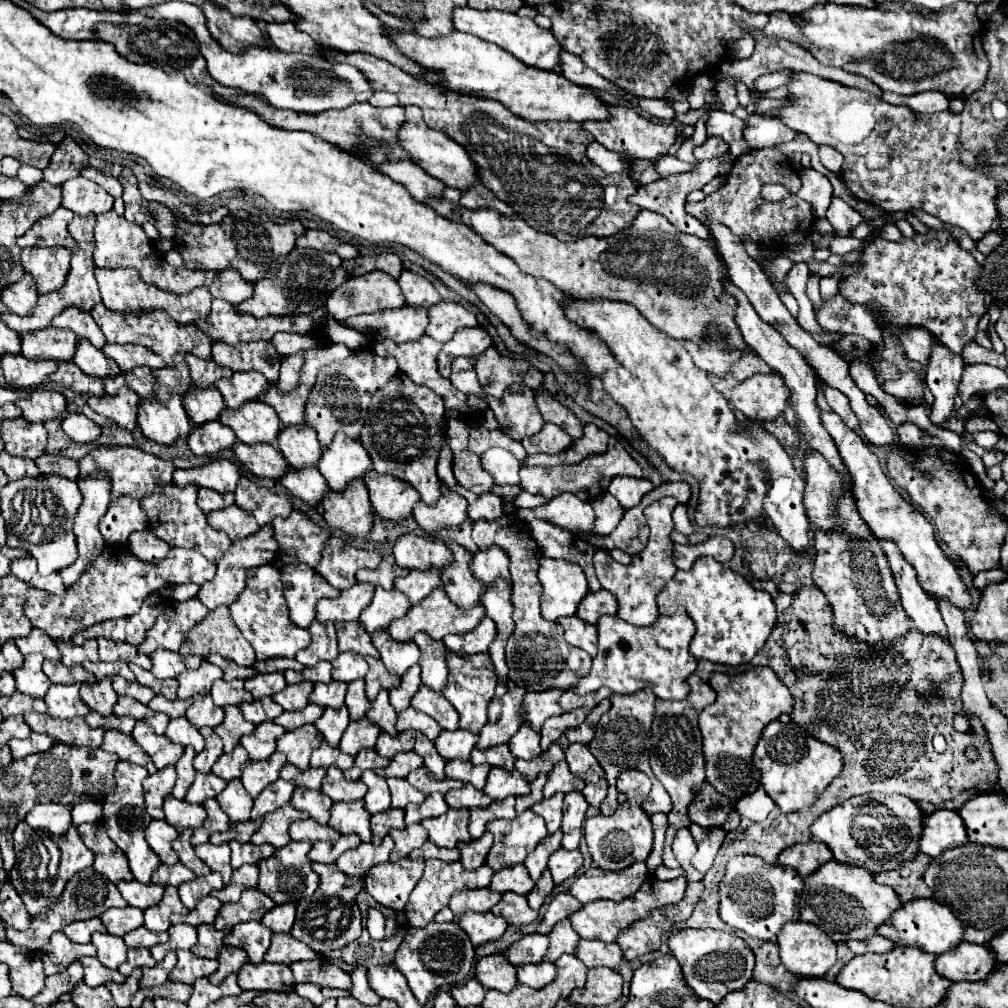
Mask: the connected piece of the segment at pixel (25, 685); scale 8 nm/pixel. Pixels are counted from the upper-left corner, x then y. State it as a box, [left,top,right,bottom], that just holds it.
[13,653,51,697]

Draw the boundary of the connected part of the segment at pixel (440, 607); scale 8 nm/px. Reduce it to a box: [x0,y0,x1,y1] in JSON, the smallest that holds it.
[389,589,485,641]

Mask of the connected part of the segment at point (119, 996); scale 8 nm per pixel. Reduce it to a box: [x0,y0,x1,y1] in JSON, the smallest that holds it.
[105,967,141,1007]

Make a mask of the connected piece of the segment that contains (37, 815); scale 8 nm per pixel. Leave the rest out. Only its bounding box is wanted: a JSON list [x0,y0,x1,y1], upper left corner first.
[25,803,71,835]

